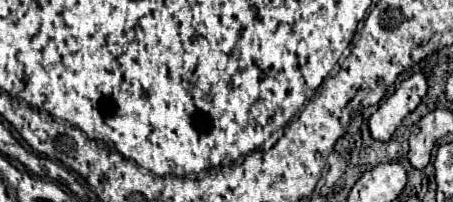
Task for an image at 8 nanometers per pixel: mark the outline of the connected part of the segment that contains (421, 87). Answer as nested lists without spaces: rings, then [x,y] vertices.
[[[415,73],[405,79],[397,91],[379,103],[377,111],[369,117],[369,133],[375,141],[387,143],[401,121],[421,103],[421,97],[427,93],[427,75]]]

